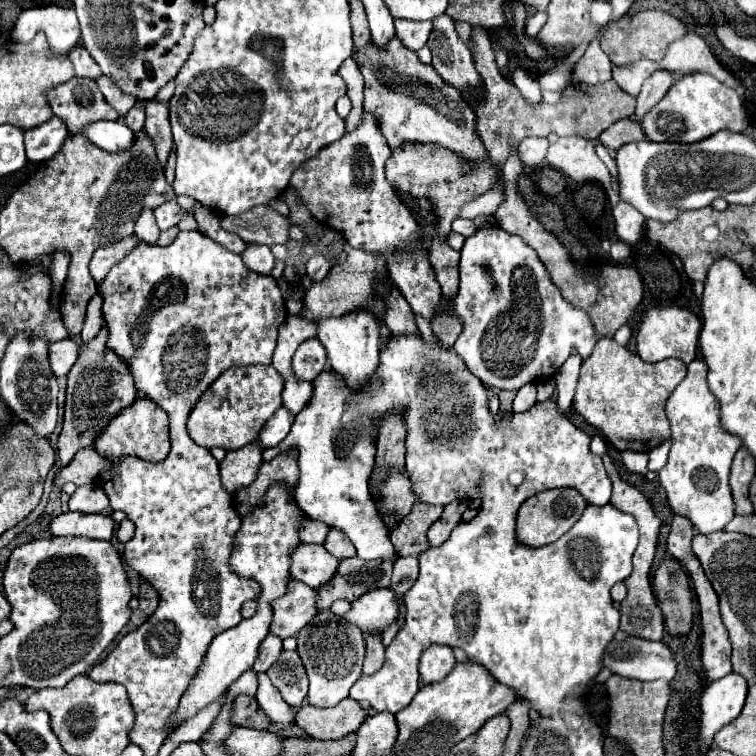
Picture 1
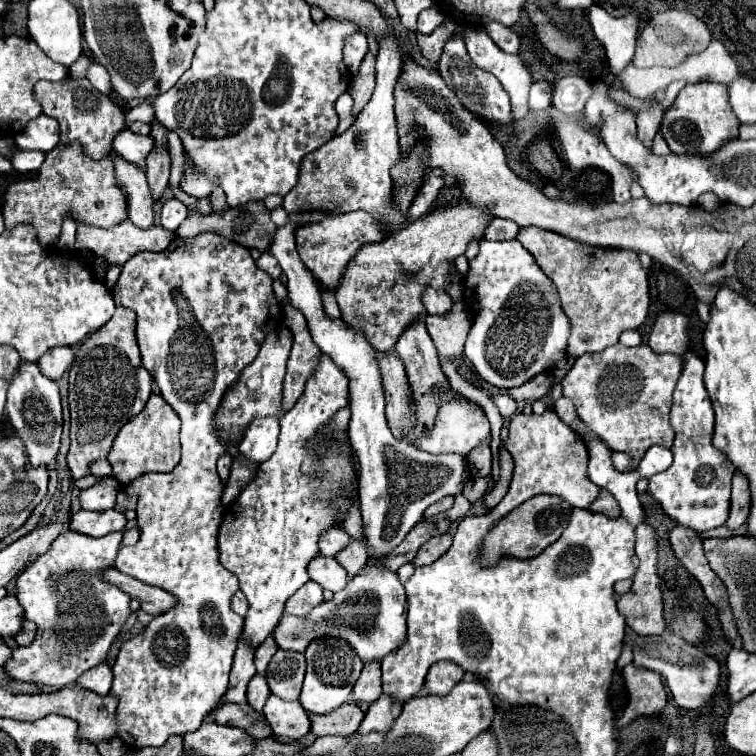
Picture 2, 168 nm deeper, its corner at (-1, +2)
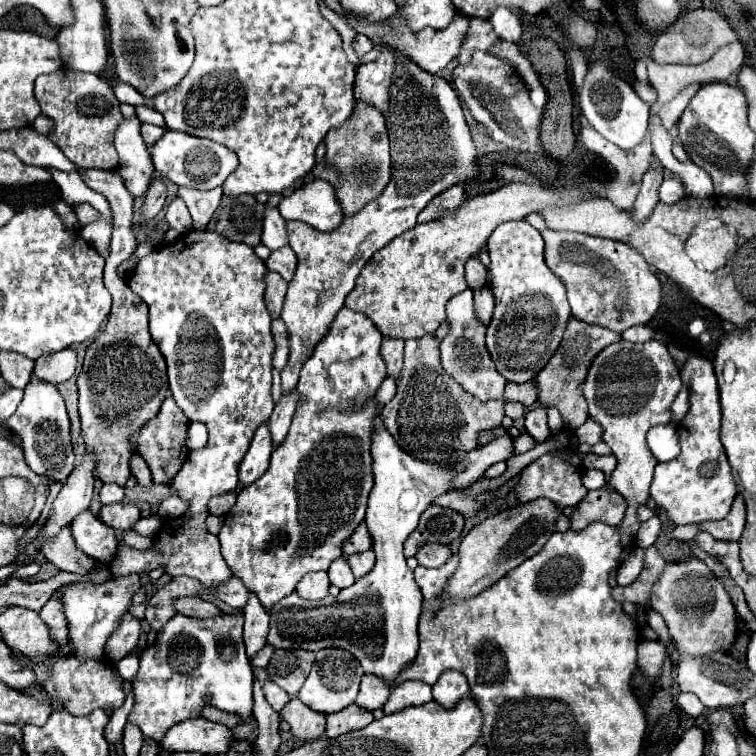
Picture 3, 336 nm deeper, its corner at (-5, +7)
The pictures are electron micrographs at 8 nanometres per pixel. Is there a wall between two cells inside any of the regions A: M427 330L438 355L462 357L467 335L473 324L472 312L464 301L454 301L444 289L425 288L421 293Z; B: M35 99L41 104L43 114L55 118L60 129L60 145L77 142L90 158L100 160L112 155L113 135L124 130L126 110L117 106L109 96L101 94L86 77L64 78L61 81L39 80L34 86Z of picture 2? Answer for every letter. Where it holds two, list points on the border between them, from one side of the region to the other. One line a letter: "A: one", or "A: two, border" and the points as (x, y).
A: two, border (454, 301), (443, 313), (426, 315)
B: one

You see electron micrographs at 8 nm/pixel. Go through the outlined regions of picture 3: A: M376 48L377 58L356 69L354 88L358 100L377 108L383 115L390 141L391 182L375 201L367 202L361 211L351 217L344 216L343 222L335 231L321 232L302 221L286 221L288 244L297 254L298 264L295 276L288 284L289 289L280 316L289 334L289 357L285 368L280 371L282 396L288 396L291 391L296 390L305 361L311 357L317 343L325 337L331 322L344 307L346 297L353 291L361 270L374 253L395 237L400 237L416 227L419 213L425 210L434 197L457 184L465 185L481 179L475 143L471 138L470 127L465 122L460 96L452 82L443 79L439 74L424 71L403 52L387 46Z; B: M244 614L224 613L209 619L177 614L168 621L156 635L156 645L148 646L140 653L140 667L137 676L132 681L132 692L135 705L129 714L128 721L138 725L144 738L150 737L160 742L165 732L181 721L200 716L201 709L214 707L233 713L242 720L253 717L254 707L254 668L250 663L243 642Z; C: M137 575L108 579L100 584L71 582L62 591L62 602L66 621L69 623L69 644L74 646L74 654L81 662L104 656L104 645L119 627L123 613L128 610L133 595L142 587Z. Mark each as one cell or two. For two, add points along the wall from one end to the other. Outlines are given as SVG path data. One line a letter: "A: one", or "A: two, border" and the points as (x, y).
A: one
B: one
C: one

